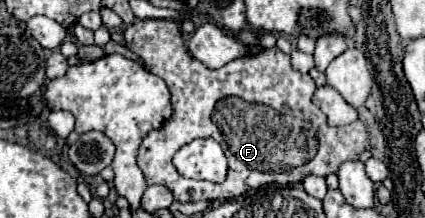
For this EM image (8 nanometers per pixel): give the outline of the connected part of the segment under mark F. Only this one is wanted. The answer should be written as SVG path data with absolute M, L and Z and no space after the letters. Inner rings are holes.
M135 20L129 24L123 32L126 46L139 56L139 62L159 78L163 78L171 90L171 104L173 104L173 116L163 124L159 130L151 132L137 154L137 164L145 174L147 184L163 184L169 188L177 202L199 202L199 200L211 200L211 202L225 202L242 196L245 188L259 188L263 184L297 184L305 176L327 176L335 174L339 164L345 160L357 160L363 150L369 148L369 136L365 130L365 124L361 120L355 120L347 126L331 128L325 120L325 114L313 104L313 88L315 82L309 74L301 74L291 68L289 56L283 54L277 46L265 48L257 54L247 54L241 58L235 58L233 62L209 70L203 62L197 62L185 46L183 34L179 30L177 20ZM195 138L213 138L221 144L227 156L227 178L221 184L205 182L205 180L191 180L181 176L173 166L173 154L185 146L187 142L193 142Z

